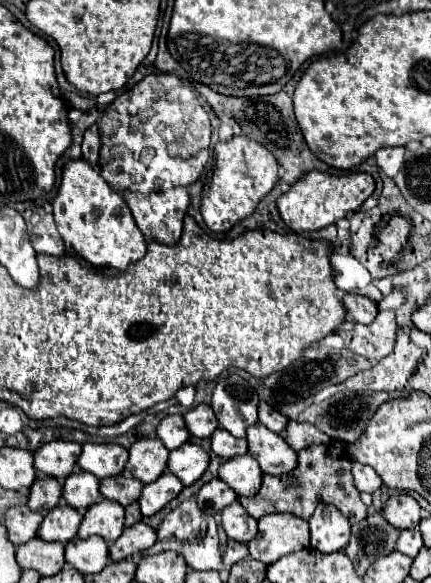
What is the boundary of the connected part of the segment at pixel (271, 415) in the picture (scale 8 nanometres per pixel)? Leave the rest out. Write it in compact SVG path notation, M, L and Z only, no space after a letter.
M259 402L259 422L271 432L283 432L287 426L287 418L267 402Z

